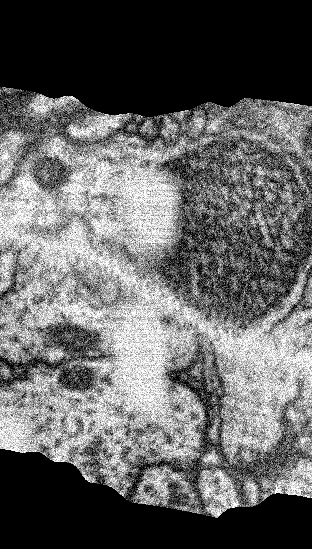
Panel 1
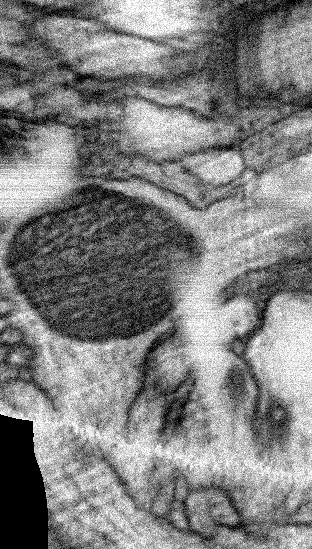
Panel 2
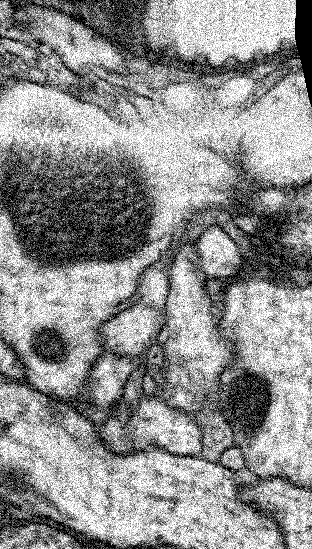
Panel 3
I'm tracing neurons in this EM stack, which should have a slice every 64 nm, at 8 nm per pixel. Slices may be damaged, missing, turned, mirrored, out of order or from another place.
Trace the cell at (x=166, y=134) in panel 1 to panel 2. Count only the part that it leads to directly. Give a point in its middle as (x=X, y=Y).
(x=11, y=337)

